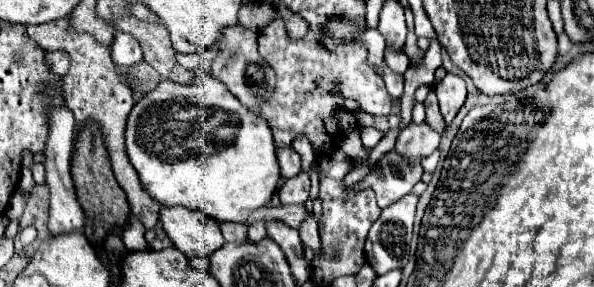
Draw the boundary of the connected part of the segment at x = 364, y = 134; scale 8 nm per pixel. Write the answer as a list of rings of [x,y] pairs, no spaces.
[[[359,128],[359,132],[361,132],[361,142],[363,142],[363,146],[365,148],[373,148],[373,146],[377,146],[377,142],[383,138],[383,132],[381,130],[377,130],[377,128]]]

